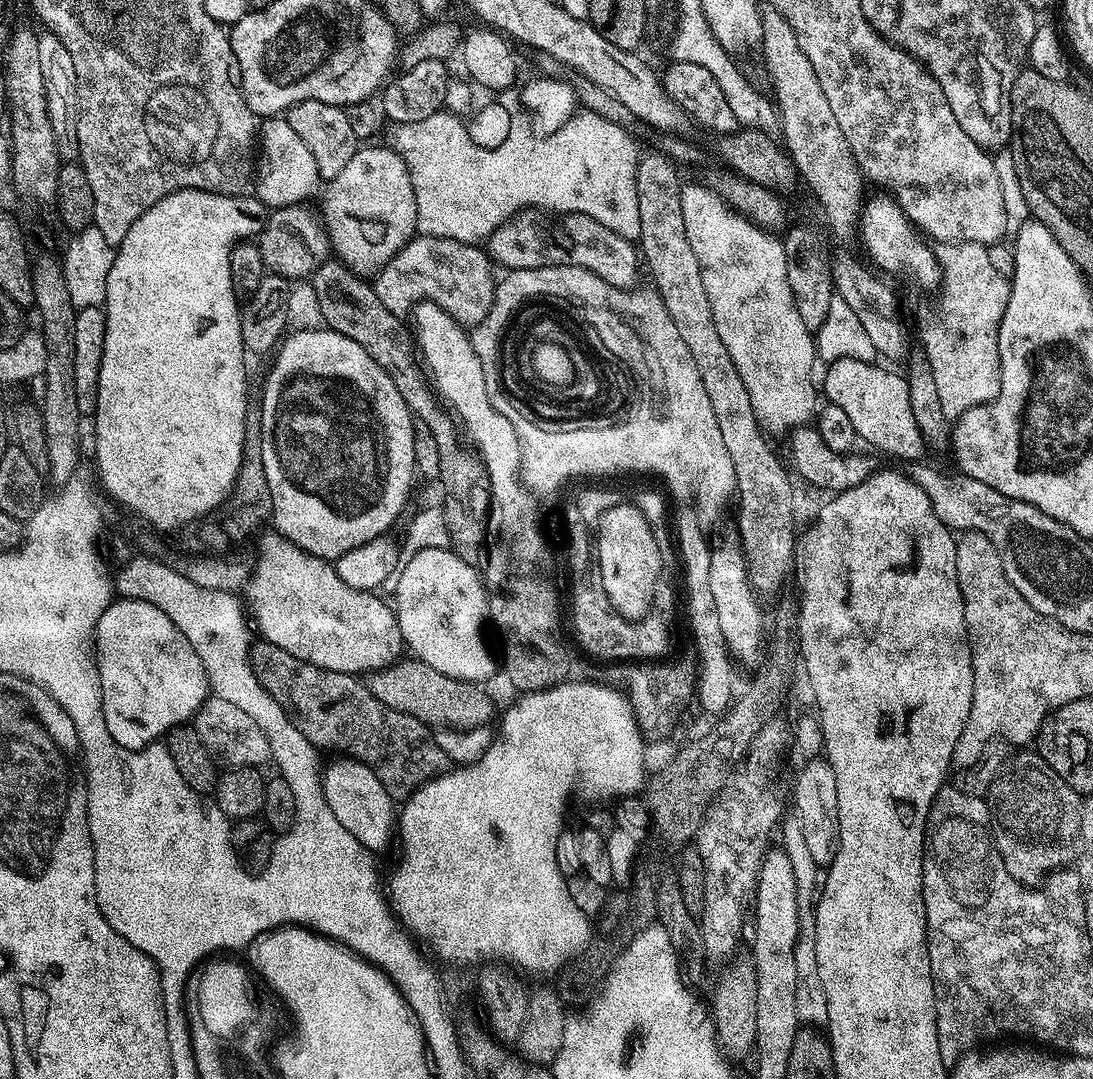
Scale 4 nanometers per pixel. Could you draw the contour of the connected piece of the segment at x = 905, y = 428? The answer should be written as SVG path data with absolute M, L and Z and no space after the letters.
M854 358L831 361L820 382L823 397L825 394L829 403L838 405L849 415L857 435L866 443L903 462L919 461L926 445L911 409L907 379L878 365Z

